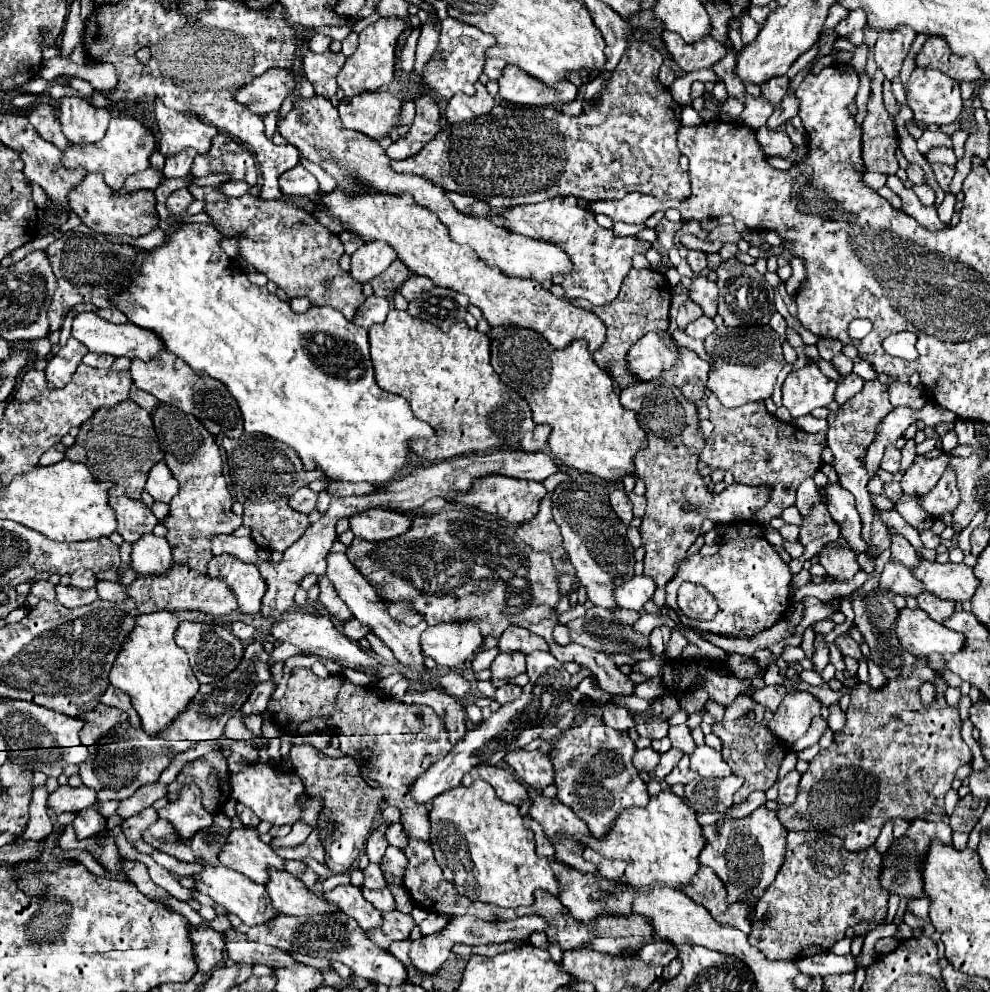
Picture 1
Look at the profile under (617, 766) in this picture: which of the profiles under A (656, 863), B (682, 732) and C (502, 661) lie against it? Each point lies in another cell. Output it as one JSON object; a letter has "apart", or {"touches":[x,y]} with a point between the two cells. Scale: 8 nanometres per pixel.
{"A":{"touches":[617,818]},"B":"apart","C":"apart"}

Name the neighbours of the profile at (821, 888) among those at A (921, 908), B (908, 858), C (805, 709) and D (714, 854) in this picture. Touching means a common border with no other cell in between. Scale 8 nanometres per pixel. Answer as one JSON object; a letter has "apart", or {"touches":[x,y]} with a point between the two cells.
{"A":"apart","B":{"touches":[878,877]},"C":"apart","D":{"touches":[776,873]}}

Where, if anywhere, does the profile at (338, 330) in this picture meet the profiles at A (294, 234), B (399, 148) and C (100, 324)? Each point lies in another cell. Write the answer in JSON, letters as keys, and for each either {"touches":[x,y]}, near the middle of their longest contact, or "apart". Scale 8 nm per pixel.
{"A":{"touches":[335,309]},"B":"apart","C":{"touches":[150,330]}}

